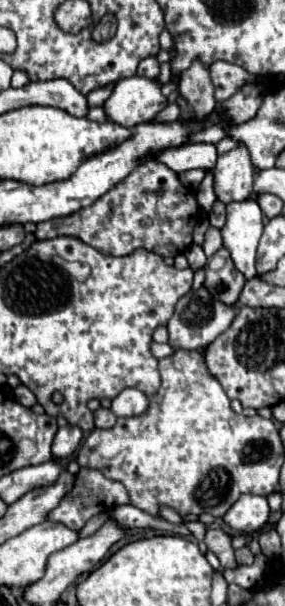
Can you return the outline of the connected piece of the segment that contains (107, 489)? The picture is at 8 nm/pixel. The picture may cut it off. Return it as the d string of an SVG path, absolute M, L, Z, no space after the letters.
M81 469L77 473L77 479L75 479L75 487L61 499L61 503L49 513L47 519L51 521L57 521L57 523L65 523L67 527L71 529L81 529L89 517L101 513L101 511L107 511L109 507L119 507L119 505L129 505L131 499L129 499L129 493L125 491L125 487L113 479L107 479L101 471L97 469Z

